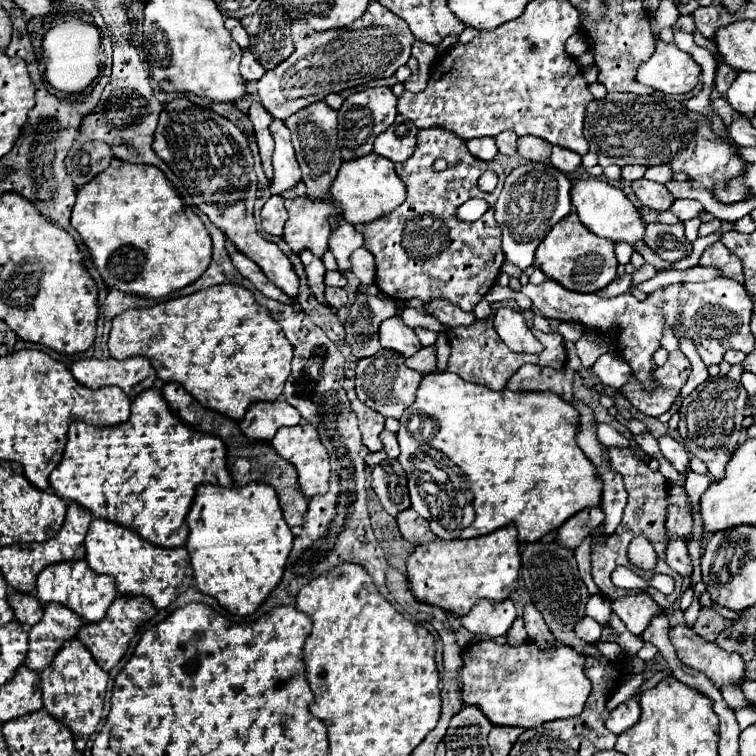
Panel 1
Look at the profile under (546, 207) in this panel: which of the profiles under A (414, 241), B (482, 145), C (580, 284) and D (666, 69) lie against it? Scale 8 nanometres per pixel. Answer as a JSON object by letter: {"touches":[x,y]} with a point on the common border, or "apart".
{"A":{"touches":[497,221]},"B":"apart","C":{"touches":[547,235]},"D":"apart"}

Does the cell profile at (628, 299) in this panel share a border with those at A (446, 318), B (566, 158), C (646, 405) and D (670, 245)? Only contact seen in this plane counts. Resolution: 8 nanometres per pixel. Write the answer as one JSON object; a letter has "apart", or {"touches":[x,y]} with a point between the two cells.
{"A":"apart","B":"apart","C":{"touches":[642,384]},"D":"apart"}

